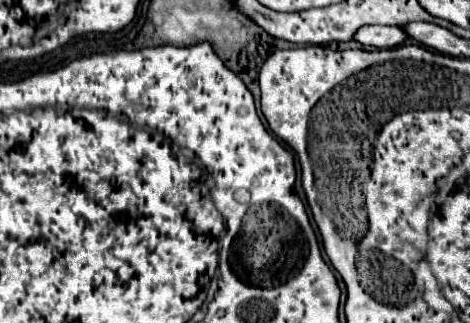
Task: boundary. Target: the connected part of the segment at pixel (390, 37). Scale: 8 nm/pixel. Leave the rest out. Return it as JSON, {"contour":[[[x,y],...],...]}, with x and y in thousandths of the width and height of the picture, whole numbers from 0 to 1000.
{"contour":[[[777,77],[760,90],[751,108],[751,127],[777,139],[777,146],[802,146],[802,152],[828,152],[845,146],[862,127],[862,102],[853,102],[849,84],[815,84],[815,77]]]}

